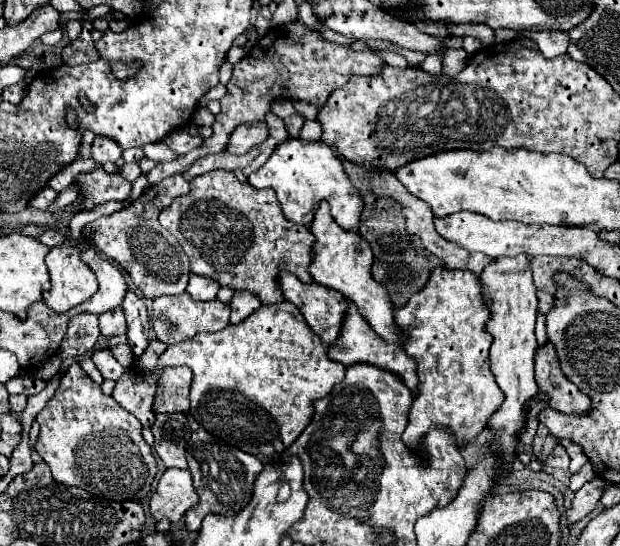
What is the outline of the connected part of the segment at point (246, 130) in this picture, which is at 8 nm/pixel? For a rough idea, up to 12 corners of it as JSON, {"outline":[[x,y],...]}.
{"outline":[[267,123],[239,125],[225,151],[245,155],[267,139]]}

